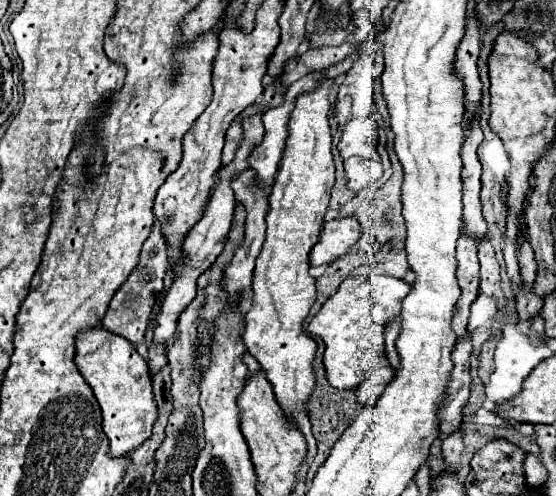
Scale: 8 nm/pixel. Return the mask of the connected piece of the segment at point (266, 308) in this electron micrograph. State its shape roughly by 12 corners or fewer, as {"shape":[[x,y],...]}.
{"shape":[[300,95],[242,335],[286,415],[316,385],[302,321],[334,185],[328,95]]}

